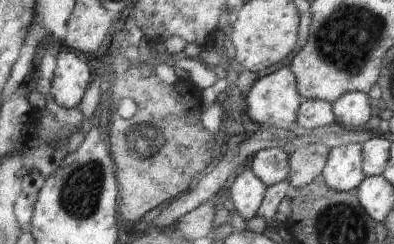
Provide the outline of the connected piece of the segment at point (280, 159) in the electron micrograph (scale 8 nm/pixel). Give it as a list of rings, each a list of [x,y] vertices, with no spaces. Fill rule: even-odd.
[[[281,147],[259,150],[251,159],[251,171],[267,188],[287,180],[289,156]]]

